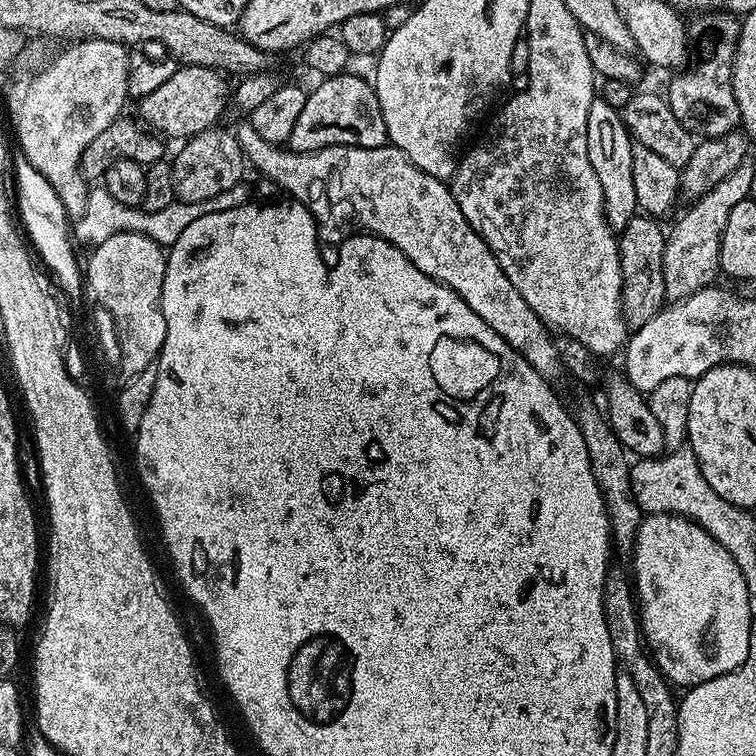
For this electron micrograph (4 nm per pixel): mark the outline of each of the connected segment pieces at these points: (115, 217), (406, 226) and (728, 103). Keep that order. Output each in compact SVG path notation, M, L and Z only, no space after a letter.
M240 181L220 194L207 199L206 202L182 203L176 201L156 212L147 212L143 208L126 207L115 201L103 186L96 186L88 193L86 210L75 221L74 236L79 243L82 241L88 243L88 246L95 246L118 232L146 232L152 240L156 240L161 246L168 248L178 240L182 231L186 230L186 227L190 226L195 219L249 203L253 196L251 196L252 192L247 184L247 181Z
M244 122L238 126L235 125L236 141L242 150L245 161L249 165L252 164L265 176L268 180L273 180L280 188L285 188L289 192L291 199L297 204L304 204L310 214L316 219L316 235L325 245L333 244L339 246L348 239L350 229L348 229L348 220L353 220L357 224L357 229L367 230L373 236L381 236L386 242L390 242L394 246L398 246L398 250L402 250L402 254L406 254L406 258L410 258L410 262L414 262L414 266L418 266L418 270L422 270L422 274L426 274L430 278L434 278L439 284L445 284L450 290L454 290L462 298L462 302L466 302L466 306L470 306L470 310L474 310L474 314L478 314L486 322L486 326L493 328L507 344L512 347L515 352L521 352L526 358L526 362L530 362L530 366L534 366L534 370L538 370L538 374L545 378L553 378L559 372L562 372L562 361L560 351L556 345L553 333L547 324L538 318L538 314L534 314L534 310L530 310L530 306L526 302L526 298L522 298L519 290L512 285L510 278L506 278L506 274L502 270L502 266L498 266L498 258L490 250L490 246L486 246L486 242L481 236L470 226L470 222L466 222L466 218L462 214L462 210L458 206L458 202L452 196L451 187L445 181L434 178L430 174L426 174L422 170L418 170L418 166L414 166L414 162L410 162L410 158L406 158L406 154L402 154L402 150L391 146L383 148L359 148L358 146L326 146L322 150L314 150L313 152L293 152L287 147L271 144L266 142L266 138L262 138L262 134L258 134L258 130L254 130L254 126L250 122Z
M696 12L693 20L687 21L689 37L704 36L700 45L695 45L694 59L668 84L666 99L670 110L674 110L674 118L682 122L682 126L701 137L721 136L737 131L741 127L738 102L734 98L732 85L732 67L736 57L736 39L740 36L739 15L730 12Z

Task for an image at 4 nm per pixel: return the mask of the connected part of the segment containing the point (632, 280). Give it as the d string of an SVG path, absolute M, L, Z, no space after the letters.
M638 214L626 222L624 228L619 229L618 239L620 242L620 265L624 275L624 302L622 305L622 315L624 321L628 323L629 329L635 330L646 326L654 314L658 314L666 304L667 284L664 281L663 252L666 239L666 232L660 229L661 221L651 215Z

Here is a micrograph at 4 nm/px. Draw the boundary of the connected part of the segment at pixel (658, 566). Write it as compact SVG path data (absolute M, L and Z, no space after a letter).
M679 514L645 515L637 531L635 555L630 560L630 566L633 566L636 570L634 595L639 604L638 613L642 637L656 667L666 674L669 681L679 685L678 683L688 684L691 680L712 680L715 678L716 672L732 673L741 664L748 661L750 643L750 637L748 637L748 603L750 603L750 597L746 590L746 578L742 578L742 570L738 570L738 562L734 562L734 558L730 558L728 551L700 524L696 524L688 517Z

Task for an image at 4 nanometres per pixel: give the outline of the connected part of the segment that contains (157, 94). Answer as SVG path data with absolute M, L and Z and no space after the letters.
M193 64L177 67L174 74L158 86L157 90L139 99L141 121L159 135L177 140L196 136L204 129L213 127L218 116L226 110L230 88L226 79L217 69L194 66Z

